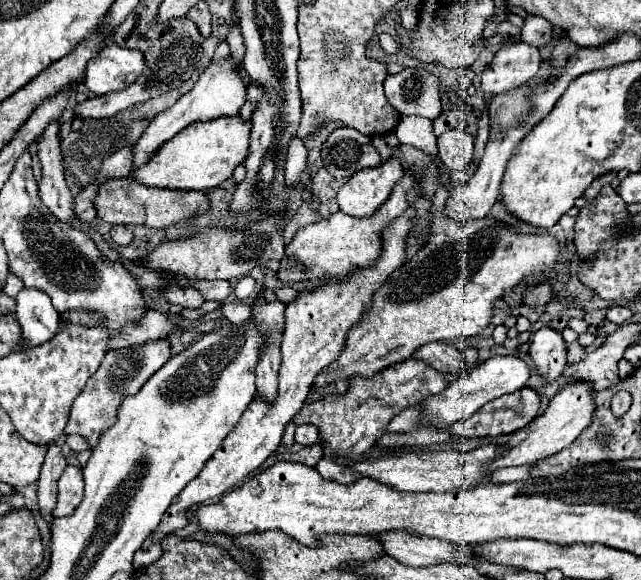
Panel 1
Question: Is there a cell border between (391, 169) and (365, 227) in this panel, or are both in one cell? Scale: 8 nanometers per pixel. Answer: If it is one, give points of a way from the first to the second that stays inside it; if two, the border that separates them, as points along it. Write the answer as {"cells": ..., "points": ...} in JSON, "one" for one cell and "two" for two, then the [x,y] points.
{"cells":"two","points":[[339,211],[355,217],[373,216],[382,207],[382,204],[388,201],[395,185],[405,176],[405,173]]}

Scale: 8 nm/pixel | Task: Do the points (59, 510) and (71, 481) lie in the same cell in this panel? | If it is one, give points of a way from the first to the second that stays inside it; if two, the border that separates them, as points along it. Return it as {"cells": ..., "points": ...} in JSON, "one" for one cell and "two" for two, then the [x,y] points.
{"cells":"one","points":[[63,495]]}

